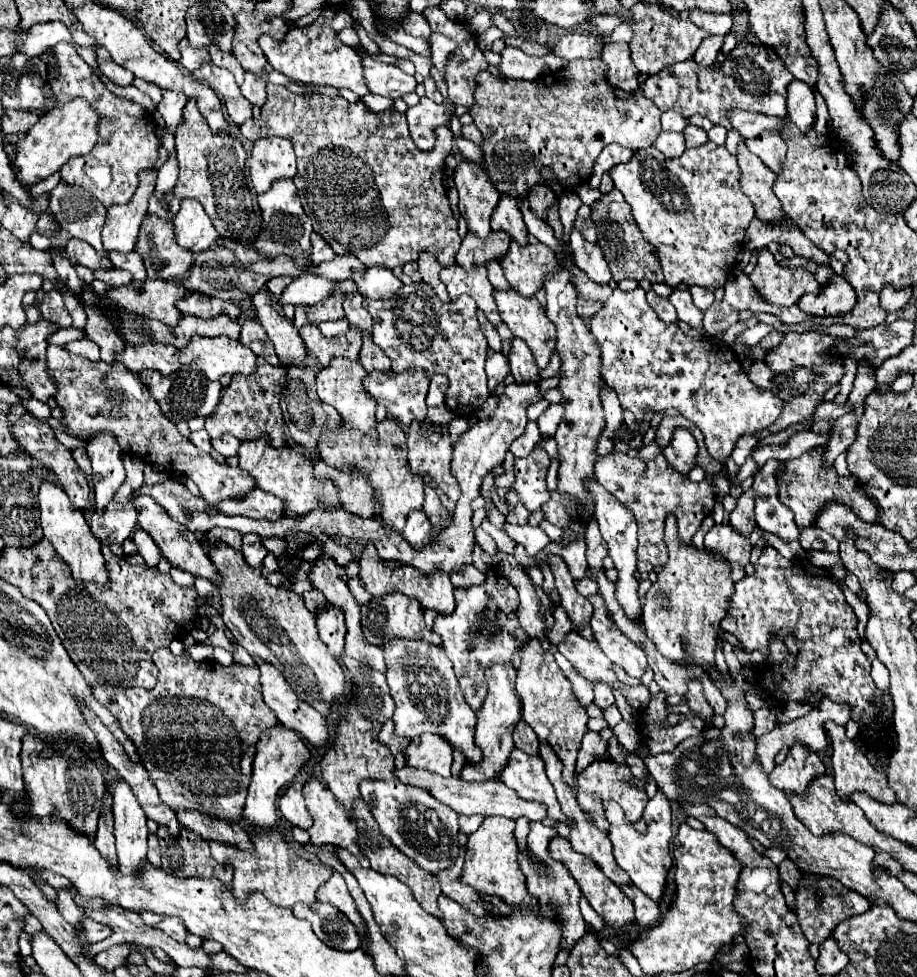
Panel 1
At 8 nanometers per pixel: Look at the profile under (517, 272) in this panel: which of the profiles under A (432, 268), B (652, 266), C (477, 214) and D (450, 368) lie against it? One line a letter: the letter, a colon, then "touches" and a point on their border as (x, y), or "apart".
A: apart
B: apart
C: apart
D: apart

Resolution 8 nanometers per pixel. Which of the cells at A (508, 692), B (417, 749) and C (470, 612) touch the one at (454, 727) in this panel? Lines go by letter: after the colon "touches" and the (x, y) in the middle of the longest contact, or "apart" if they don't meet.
A: touches (475, 744)
B: touches (436, 736)
C: touches (457, 681)

